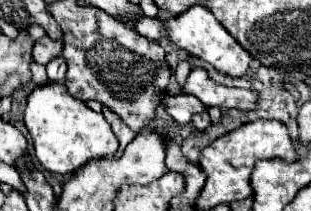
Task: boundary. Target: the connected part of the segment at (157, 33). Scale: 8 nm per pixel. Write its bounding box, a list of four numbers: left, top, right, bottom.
[134,18,164,40]

